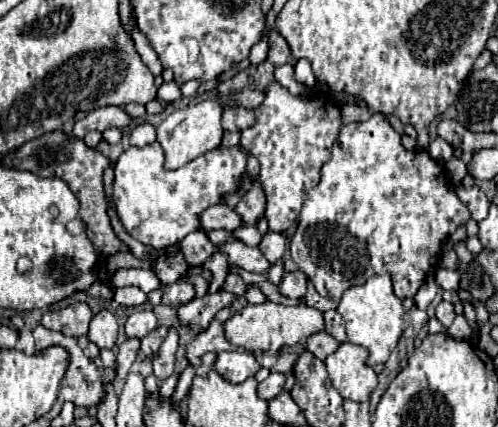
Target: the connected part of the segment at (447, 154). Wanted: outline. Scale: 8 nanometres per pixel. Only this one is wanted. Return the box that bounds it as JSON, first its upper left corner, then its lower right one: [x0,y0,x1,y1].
[428,138,452,164]

